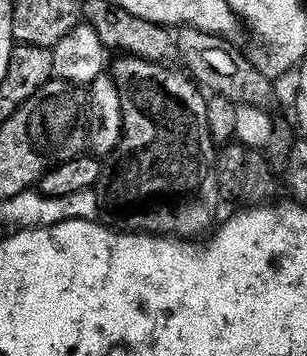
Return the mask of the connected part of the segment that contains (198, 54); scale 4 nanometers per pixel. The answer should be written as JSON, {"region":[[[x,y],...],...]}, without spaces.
{"region":[[[183,28],[177,33],[176,49],[183,67],[199,86],[215,96],[224,97],[237,106],[271,109],[274,86],[271,77],[244,56],[232,42],[223,36],[206,35],[196,28]]]}

